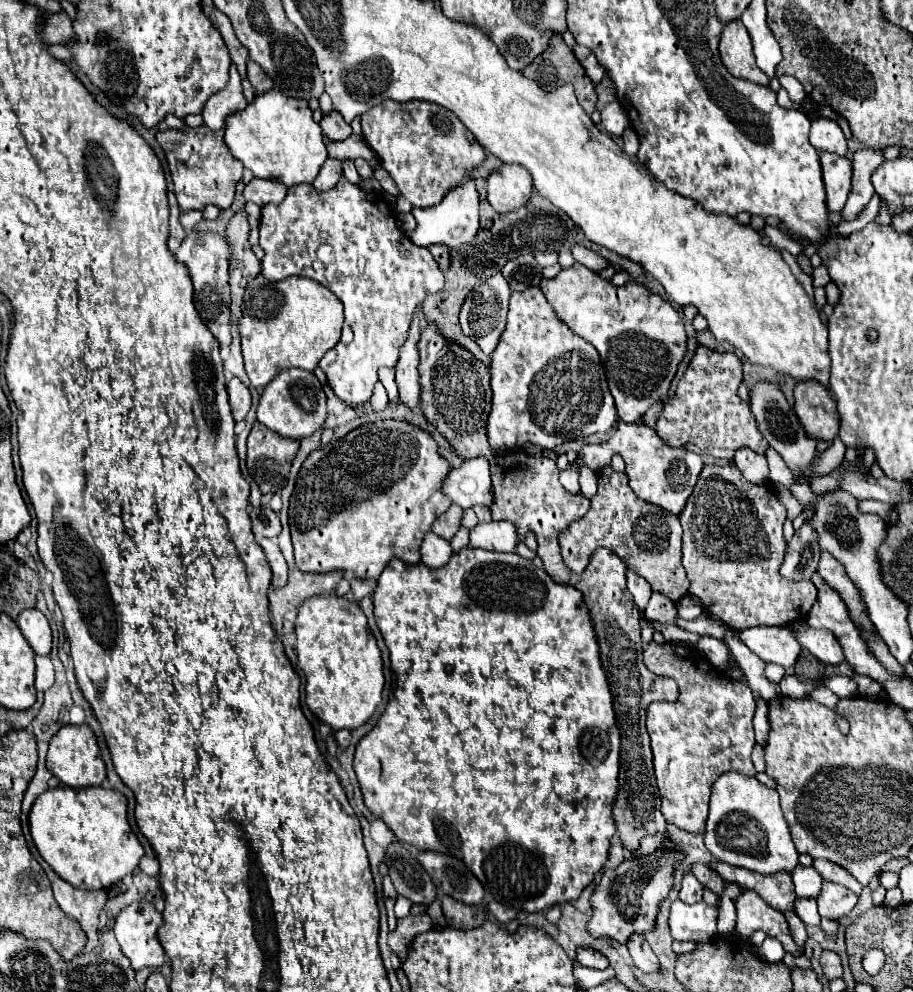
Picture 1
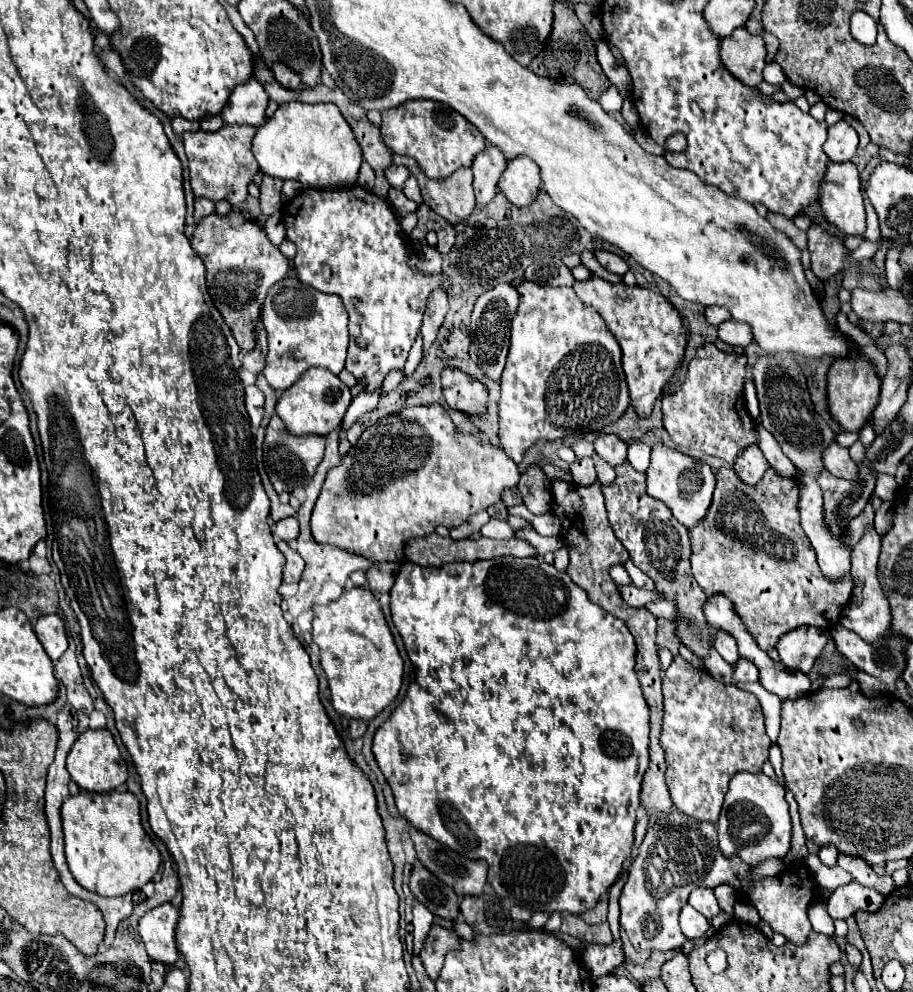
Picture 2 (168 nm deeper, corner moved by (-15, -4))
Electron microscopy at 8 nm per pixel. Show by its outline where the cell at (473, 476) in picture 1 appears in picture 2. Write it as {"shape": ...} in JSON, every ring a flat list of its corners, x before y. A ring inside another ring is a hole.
{"shape":[[529,280,515,284,515,288,519,292,519,306,511,320,511,348,501,380,499,440,505,454,519,464,525,450,539,438,577,438,577,434,583,436,591,430,603,430,607,424,619,420,629,406,629,390,621,368,619,342,611,336,613,332,601,314,585,306,575,296,573,288,539,286]]}

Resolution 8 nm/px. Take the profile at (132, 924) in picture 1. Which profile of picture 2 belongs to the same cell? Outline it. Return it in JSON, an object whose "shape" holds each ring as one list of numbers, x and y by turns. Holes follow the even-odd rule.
{"shape":[[161,904,149,910,141,922,139,932,145,944,145,950,151,960,175,964,179,950,175,946,175,926,179,922,179,908,173,904]]}

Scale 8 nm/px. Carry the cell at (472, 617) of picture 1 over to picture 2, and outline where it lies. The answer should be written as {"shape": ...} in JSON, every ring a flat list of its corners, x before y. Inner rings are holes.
{"shape":[[501,556,501,558,491,558,491,560,477,560,477,562,451,562,451,564,443,564,443,566,417,566,411,562,405,562,399,566,399,574,395,578,395,584,391,588,391,618,395,628,399,630,399,634,405,640,407,646,407,654,409,660,415,668,415,686,419,686,419,690,425,692,425,696,417,696,417,692,409,692,407,694,407,712,393,712,393,716,389,718,389,722,383,722,379,726,379,730,375,732,375,740,373,740,373,754,375,760,381,768,381,772,385,774,389,786,393,788,395,794,395,802,397,802,397,810,399,814,403,814,415,828,423,830,425,834,429,834,431,838,439,840,441,844,459,850,463,856,471,858,471,860,485,860,489,866,489,884,493,886,493,890,497,892,499,898,509,900,513,904,525,906,529,910,545,910,545,912,569,912,569,914,583,914,587,910,591,910,597,900,601,898,601,894,605,894,611,884,617,882,623,862,631,856,631,848,633,848,633,828,635,828,635,816,637,816,637,808,639,808,639,794,641,794,641,782,643,782,643,774,649,766,649,708,647,702,643,698,643,692,639,688,637,676,635,676,635,640,631,636,631,632,627,630,627,624,607,612,603,612,603,608,599,608,597,604,591,604,591,600,587,598,587,592,583,592,583,588,579,588,567,572,559,572,555,566,547,564,541,558,513,558,513,556]]}

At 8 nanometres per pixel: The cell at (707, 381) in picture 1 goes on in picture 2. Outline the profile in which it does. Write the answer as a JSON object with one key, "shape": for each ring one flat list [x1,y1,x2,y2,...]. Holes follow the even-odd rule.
{"shape":[[703,344,697,350,681,388,663,396,663,424,679,448,705,452,733,464,741,448,755,444,757,422,750,417,743,399,745,362,743,354,721,352,715,344]]}

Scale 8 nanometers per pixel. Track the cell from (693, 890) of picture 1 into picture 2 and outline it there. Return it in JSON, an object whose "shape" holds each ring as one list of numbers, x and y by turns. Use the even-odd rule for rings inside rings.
{"shape":[[695,888,695,892,689,896,689,904,709,920,719,914,719,906,711,888]]}

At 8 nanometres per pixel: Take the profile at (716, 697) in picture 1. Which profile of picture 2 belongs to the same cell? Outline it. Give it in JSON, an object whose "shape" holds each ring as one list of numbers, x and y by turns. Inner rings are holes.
{"shape":[[675,656,667,672,663,674,663,696,665,696,665,716,663,716,663,732,661,746,665,750,667,760,667,786,671,792,671,800,675,808,687,812,687,816,695,816,697,820,717,822,723,796,727,792,729,780,733,774,745,770,751,774,761,774,763,762,769,758,771,740,765,734,765,720,761,712,759,700,735,686,723,686,713,680,707,672,693,668,681,656]]}

